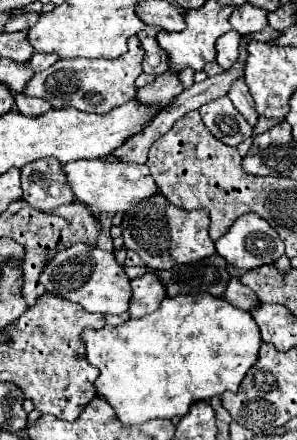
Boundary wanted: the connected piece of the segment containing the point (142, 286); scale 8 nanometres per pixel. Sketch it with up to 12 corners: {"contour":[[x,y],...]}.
{"contour":[[151,273],[131,281],[129,315],[153,313],[165,289]]}

